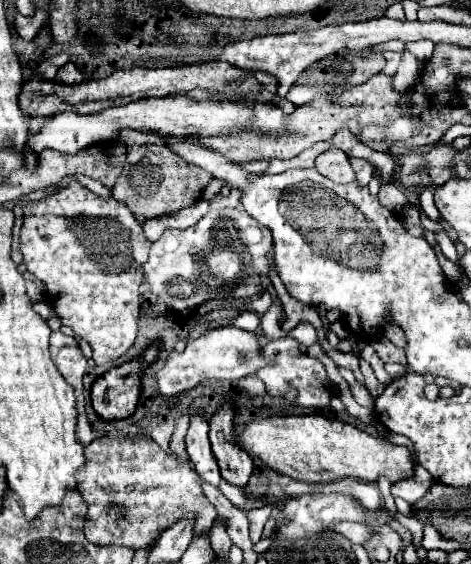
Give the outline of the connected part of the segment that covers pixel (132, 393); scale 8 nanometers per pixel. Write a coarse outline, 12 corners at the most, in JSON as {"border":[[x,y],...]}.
{"border":[[161,342],[139,358],[101,374],[91,388],[105,420],[135,412],[143,370],[157,362]]}

